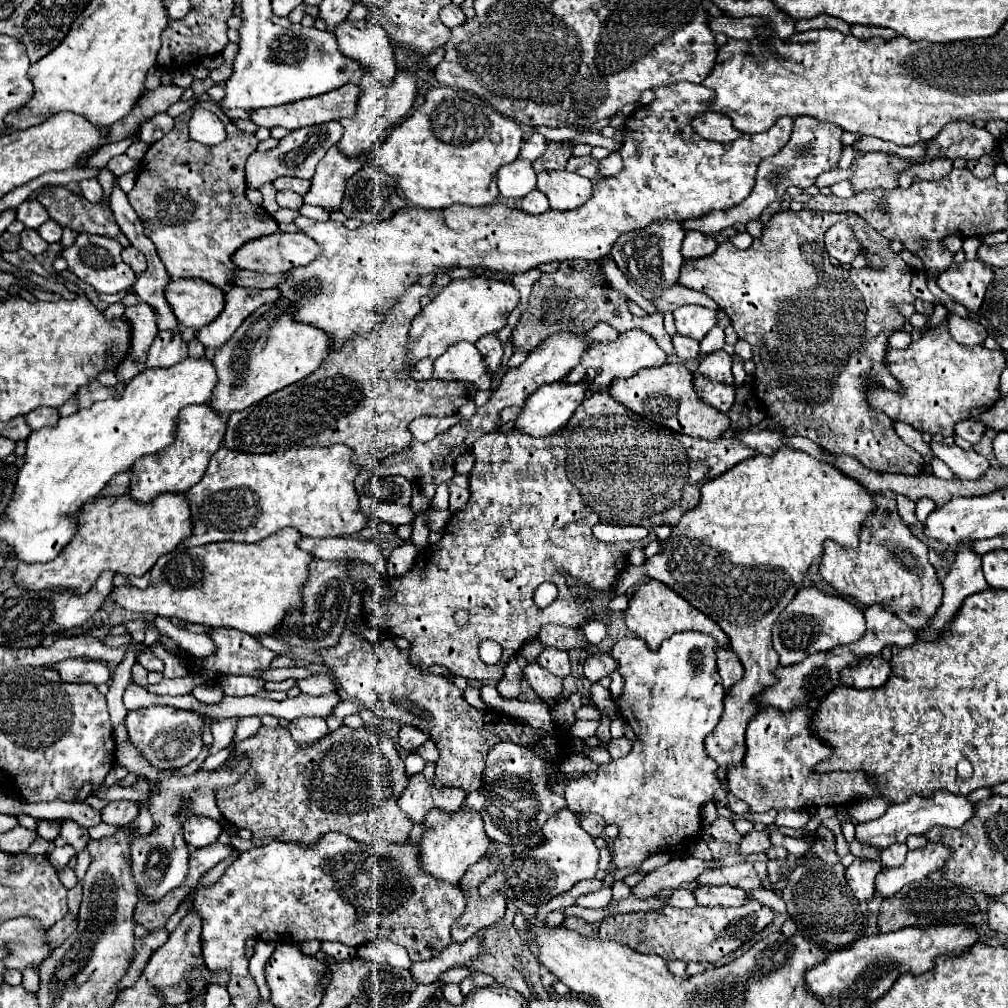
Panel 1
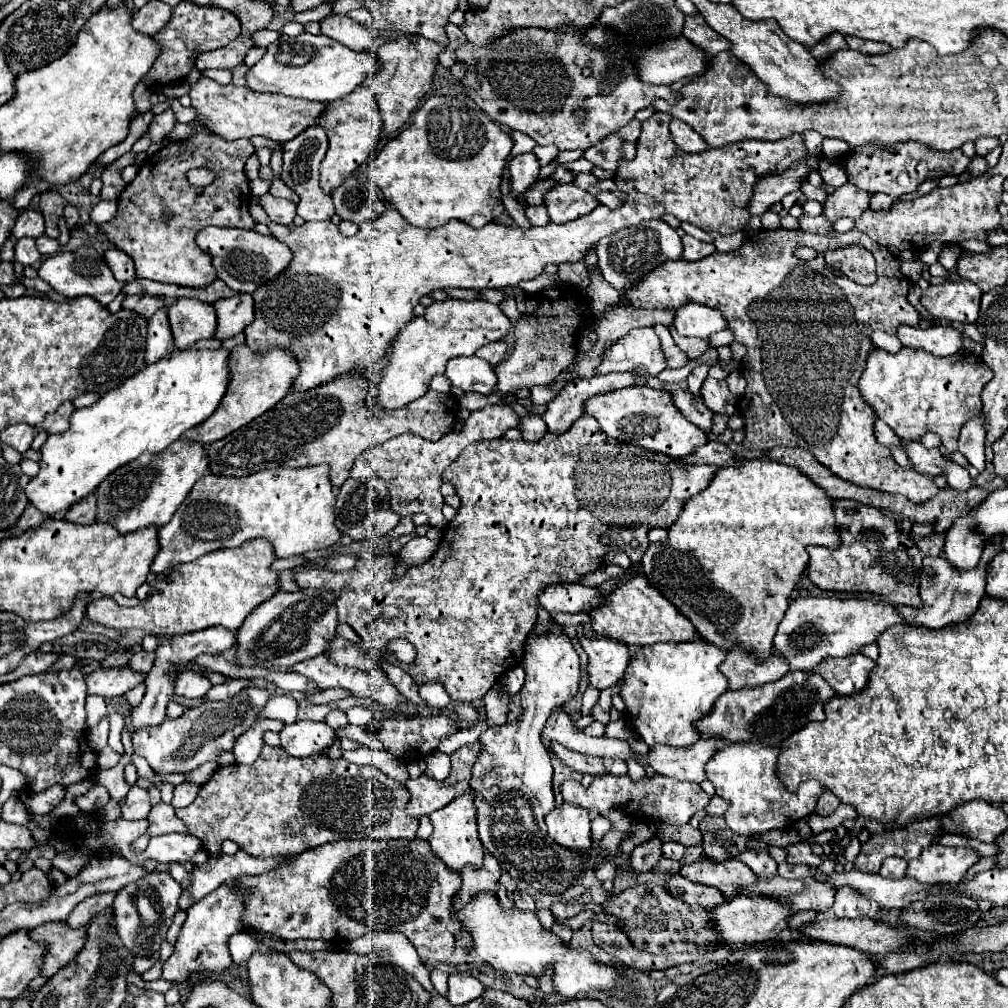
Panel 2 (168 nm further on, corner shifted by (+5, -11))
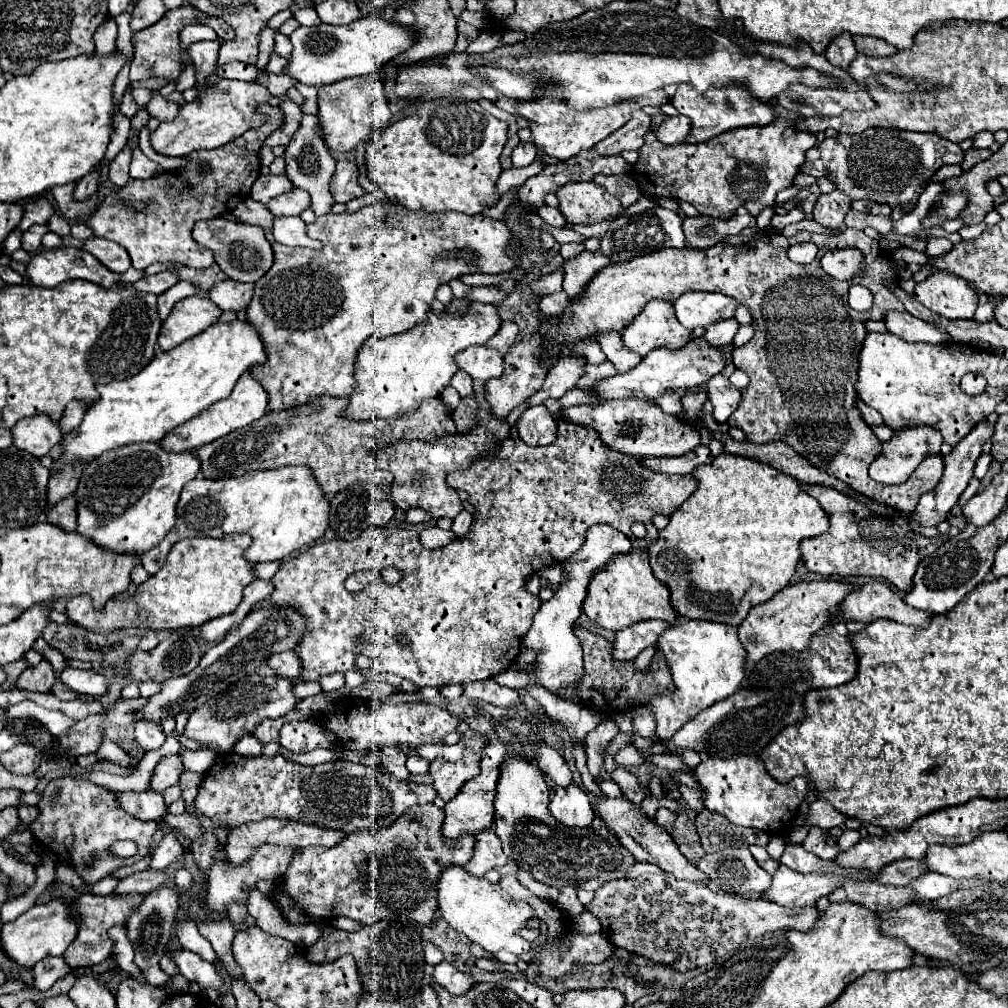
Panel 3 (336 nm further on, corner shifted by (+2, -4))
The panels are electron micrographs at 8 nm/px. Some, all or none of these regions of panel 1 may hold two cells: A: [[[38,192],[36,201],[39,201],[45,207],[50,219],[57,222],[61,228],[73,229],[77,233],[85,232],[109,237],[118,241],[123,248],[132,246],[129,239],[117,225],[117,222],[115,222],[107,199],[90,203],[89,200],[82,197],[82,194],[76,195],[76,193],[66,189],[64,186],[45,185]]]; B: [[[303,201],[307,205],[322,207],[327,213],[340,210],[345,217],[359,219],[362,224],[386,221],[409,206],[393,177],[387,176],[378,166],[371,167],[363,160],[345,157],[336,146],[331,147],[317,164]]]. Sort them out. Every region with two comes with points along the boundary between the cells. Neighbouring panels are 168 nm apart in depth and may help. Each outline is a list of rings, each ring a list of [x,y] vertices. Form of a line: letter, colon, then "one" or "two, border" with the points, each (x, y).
A: one
B: two, border (364, 163), (346, 181), (340, 209)

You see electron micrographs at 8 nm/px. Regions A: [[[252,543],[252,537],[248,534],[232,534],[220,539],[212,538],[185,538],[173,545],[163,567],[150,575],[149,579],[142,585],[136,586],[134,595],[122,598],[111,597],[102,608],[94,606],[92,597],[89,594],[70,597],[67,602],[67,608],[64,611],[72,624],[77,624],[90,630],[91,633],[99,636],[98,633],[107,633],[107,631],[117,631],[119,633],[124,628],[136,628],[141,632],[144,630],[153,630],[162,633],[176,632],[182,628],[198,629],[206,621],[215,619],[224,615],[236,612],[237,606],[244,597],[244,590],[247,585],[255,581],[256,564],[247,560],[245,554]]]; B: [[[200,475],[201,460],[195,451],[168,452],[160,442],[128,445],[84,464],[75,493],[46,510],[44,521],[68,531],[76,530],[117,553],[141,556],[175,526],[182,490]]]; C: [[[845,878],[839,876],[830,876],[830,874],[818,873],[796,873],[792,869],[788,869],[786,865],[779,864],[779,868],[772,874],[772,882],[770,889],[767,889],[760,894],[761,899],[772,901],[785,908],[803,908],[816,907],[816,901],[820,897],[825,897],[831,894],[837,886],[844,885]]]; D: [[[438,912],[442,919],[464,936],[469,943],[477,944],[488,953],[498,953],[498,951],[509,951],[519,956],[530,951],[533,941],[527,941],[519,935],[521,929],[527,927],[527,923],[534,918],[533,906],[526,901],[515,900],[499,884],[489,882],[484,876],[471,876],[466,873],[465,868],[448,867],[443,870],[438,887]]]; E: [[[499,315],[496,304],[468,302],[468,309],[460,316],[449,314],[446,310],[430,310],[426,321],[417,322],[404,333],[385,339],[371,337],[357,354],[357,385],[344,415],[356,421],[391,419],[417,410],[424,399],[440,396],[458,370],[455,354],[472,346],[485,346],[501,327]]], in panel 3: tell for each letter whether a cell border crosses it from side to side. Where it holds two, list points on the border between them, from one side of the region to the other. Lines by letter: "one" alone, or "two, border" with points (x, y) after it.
A: one
B: two, border (75, 494), (76, 512), (76, 529)
C: one
D: one
E: one

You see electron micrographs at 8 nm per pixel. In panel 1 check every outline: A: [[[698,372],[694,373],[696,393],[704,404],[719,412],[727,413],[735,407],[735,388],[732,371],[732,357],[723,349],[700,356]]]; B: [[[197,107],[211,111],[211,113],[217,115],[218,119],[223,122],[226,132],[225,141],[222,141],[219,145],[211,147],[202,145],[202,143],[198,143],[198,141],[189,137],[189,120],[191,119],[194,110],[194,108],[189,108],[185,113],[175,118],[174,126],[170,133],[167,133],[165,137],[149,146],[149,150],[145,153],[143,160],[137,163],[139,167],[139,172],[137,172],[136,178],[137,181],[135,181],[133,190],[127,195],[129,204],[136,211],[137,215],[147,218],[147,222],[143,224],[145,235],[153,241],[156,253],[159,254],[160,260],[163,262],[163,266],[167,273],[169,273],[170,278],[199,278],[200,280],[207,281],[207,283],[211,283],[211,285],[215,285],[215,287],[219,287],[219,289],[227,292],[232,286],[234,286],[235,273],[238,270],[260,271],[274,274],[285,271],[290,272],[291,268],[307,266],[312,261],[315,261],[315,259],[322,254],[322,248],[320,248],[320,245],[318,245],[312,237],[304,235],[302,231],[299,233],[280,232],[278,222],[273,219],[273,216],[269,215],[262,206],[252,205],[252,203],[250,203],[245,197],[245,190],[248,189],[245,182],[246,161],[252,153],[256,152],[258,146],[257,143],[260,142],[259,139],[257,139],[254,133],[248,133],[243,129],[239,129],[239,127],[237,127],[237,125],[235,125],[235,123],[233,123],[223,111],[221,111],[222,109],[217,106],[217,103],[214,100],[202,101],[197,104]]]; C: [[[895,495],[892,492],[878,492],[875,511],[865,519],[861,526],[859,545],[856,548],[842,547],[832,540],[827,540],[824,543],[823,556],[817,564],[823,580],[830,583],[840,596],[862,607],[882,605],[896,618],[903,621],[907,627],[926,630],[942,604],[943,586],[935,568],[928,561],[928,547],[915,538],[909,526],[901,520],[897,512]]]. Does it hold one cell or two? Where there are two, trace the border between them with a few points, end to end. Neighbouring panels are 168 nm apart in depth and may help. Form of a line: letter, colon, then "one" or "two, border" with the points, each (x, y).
A: two, border (698, 373), (708, 376), (713, 380), (733, 384)
B: two, border (280, 232), (267, 234), (243, 244), (231, 257), (232, 262), (239, 269)
C: one

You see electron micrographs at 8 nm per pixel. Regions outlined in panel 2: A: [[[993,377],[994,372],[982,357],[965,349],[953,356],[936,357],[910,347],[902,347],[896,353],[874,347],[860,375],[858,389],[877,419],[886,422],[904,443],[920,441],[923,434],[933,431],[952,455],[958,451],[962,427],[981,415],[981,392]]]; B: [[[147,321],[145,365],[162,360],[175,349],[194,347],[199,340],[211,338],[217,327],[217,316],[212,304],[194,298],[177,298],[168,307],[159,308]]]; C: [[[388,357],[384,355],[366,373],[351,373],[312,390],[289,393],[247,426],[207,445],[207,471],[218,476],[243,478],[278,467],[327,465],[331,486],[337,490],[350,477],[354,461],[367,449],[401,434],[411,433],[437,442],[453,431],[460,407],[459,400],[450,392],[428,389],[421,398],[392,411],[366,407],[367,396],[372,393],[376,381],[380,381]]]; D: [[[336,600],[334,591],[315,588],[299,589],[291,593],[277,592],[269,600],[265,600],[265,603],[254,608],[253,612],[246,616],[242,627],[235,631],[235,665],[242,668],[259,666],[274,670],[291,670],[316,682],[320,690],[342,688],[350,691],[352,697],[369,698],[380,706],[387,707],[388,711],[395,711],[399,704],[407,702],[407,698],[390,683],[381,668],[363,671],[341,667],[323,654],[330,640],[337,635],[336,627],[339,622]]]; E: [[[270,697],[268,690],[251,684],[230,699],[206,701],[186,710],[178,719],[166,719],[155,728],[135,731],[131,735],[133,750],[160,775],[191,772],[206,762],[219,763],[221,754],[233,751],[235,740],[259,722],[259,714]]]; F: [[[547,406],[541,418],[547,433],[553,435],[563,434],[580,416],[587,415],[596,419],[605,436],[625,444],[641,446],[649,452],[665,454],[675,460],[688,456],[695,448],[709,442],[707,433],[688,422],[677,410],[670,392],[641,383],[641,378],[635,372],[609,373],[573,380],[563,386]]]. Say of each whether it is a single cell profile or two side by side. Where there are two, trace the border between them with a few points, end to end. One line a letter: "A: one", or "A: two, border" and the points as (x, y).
A: one
B: two, border (167, 307), (169, 328), (175, 348)
C: one
D: two, border (322, 654), (313, 655), (298, 661), (291, 666), (291, 669)
E: one
F: two, border (641, 383), (593, 395), (584, 403), (582, 407), (583, 414)

